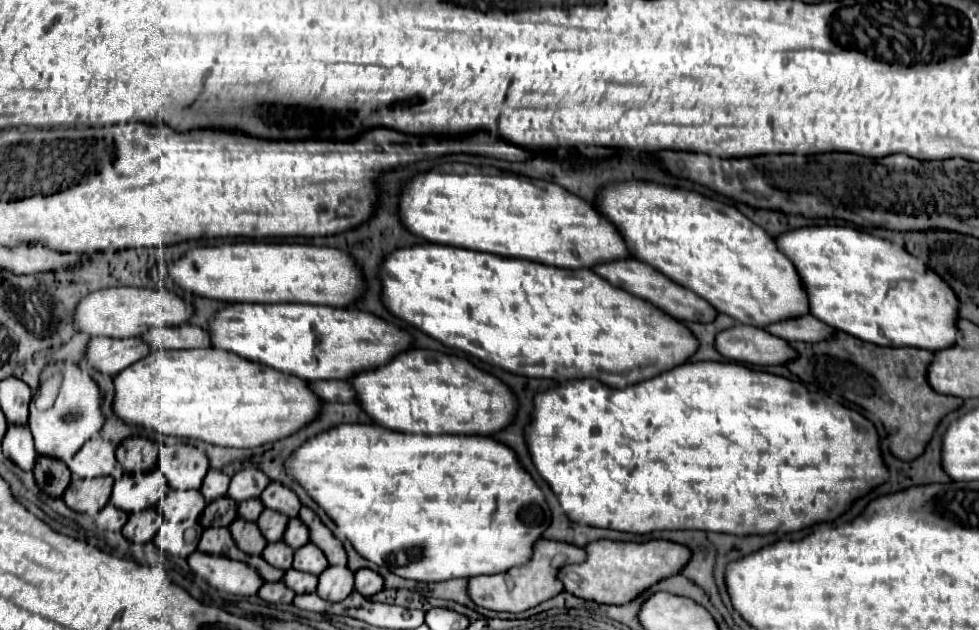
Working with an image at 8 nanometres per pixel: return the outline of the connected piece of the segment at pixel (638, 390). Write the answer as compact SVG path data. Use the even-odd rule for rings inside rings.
M686 362L662 372L656 378L630 384L626 388L610 388L596 378L568 380L564 384L556 384L546 392L536 394L532 402L532 418L524 426L524 442L532 456L532 464L536 466L538 474L548 482L562 512L572 522L594 528L612 528L632 534L648 534L654 530L706 530L748 536L770 534L778 528L782 532L794 532L816 522L838 518L858 496L866 494L888 478L874 426L862 414L834 400L818 400L800 382L792 382L762 370L750 370L734 362Z

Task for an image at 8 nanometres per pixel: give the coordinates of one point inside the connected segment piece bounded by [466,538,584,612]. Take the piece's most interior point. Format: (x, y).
(536, 582)

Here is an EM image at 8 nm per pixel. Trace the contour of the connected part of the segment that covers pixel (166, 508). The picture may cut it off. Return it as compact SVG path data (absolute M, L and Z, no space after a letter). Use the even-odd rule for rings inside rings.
M168 492L166 500L158 504L162 516L168 522L182 522L182 520L196 520L206 502L202 500L200 492Z

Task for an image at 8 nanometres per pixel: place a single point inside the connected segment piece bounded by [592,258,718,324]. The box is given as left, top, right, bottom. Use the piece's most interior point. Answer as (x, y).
(639, 279)

